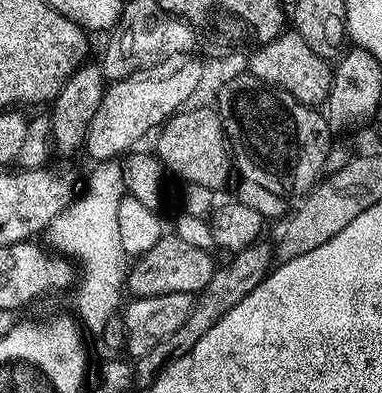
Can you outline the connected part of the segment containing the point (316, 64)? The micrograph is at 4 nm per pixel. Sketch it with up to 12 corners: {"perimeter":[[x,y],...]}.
{"perimeter":[[294,30],[250,53],[250,75],[326,105],[332,65]]}

